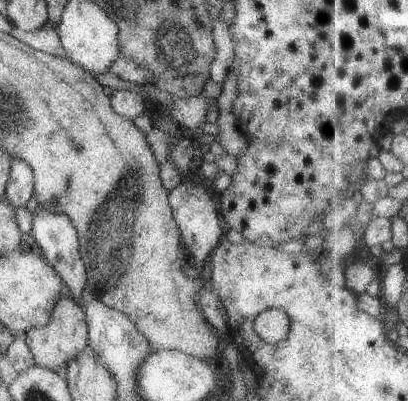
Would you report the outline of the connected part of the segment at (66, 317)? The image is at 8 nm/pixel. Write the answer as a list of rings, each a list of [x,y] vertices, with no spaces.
[[[66,293],[60,295],[60,299],[50,311],[48,321],[42,327],[30,327],[22,337],[34,357],[36,366],[62,373],[68,361],[76,357],[87,345],[87,323],[83,307]]]

